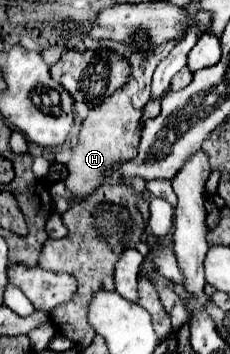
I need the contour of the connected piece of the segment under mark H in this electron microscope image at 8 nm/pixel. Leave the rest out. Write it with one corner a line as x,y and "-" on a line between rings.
129,85
119,89
115,95
111,95
103,105
91,109
89,117
81,125
79,143
73,147
71,159
67,163
69,175
65,179
65,187
67,187
67,195
71,197
71,201
83,199
83,195
91,195
95,187
101,187
109,181
109,177
113,175
115,167
119,167
119,163
133,159
137,155
139,137
141,137
139,135
141,115
143,111
131,105

